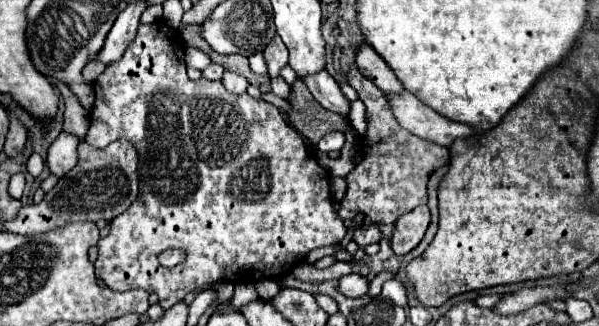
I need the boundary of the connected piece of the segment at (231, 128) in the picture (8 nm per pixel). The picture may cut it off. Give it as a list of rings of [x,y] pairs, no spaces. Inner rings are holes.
[[[155,21],[151,25],[139,25],[137,37],[129,43],[123,57],[117,63],[105,67],[105,71],[95,81],[95,105],[89,115],[91,127],[85,137],[85,141],[89,145],[93,145],[95,149],[105,149],[113,141],[127,139],[133,143],[133,147],[137,149],[137,155],[139,155],[139,165],[137,165],[139,197],[133,201],[133,205],[125,213],[121,213],[119,217],[115,217],[111,221],[109,235],[97,243],[99,257],[95,261],[95,275],[99,279],[103,279],[107,283],[107,287],[113,291],[143,289],[147,293],[157,293],[159,305],[163,309],[169,309],[173,303],[183,301],[189,291],[193,291],[205,283],[215,283],[215,281],[257,283],[263,277],[277,277],[281,273],[289,273],[293,269],[293,263],[305,261],[309,251],[325,247],[325,245],[341,243],[343,237],[347,235],[347,227],[345,227],[343,219],[337,215],[333,201],[331,201],[329,171],[323,169],[313,155],[309,155],[303,135],[287,123],[285,115],[273,103],[267,103],[263,99],[253,99],[249,93],[233,95],[233,93],[225,91],[223,83],[219,83],[219,81],[205,81],[203,77],[197,81],[191,81],[185,73],[183,49],[185,49],[185,43],[181,41],[179,31],[169,29],[169,25],[165,25],[165,21]],[[169,247],[181,249],[185,253],[185,261],[175,267],[161,267],[157,263],[157,255]]]

